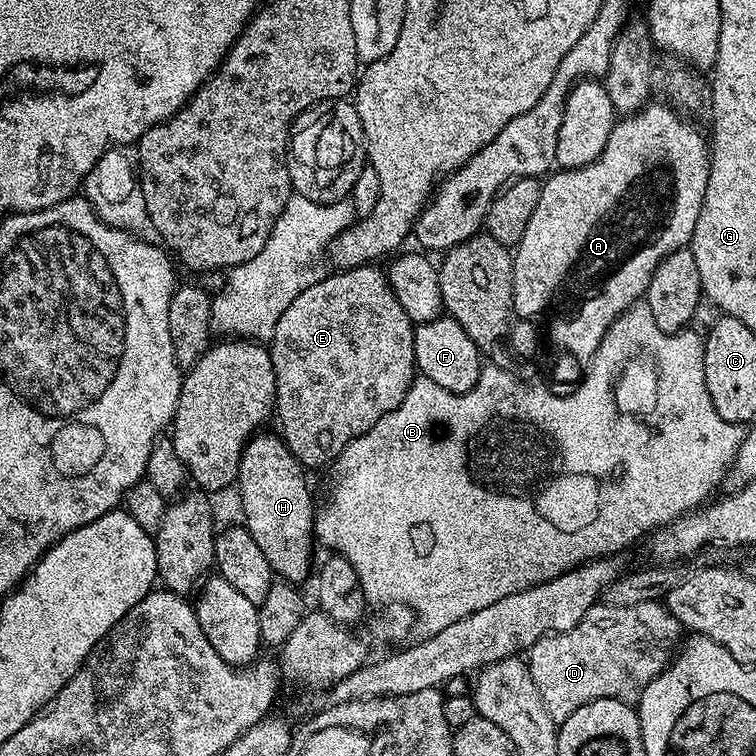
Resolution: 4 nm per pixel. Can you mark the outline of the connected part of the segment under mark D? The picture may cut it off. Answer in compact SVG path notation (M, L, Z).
M647 600L638 602L638 606L610 606L597 602L589 612L574 626L574 630L553 632L544 636L526 653L526 663L530 670L530 678L534 678L534 686L538 686L538 694L542 694L542 702L550 713L550 718L559 726L584 704L602 698L639 701L640 695L655 676L659 676L668 667L681 643L682 627L678 618L665 607L661 601Z

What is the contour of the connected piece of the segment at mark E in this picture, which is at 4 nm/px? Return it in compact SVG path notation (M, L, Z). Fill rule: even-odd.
M363 264L361 268L333 271L333 276L317 279L316 283L309 288L299 289L296 297L288 300L286 310L282 310L282 318L278 318L278 326L274 326L274 334L270 341L270 351L274 362L274 374L276 375L276 407L275 419L280 419L279 435L282 437L288 449L294 454L298 463L303 464L305 469L320 468L331 465L342 449L354 438L366 434L382 414L394 410L406 398L413 380L417 379L416 359L414 358L414 334L416 329L410 318L406 318L406 310L398 306L398 298L394 298L394 290L388 285L388 277L379 267L372 264Z

